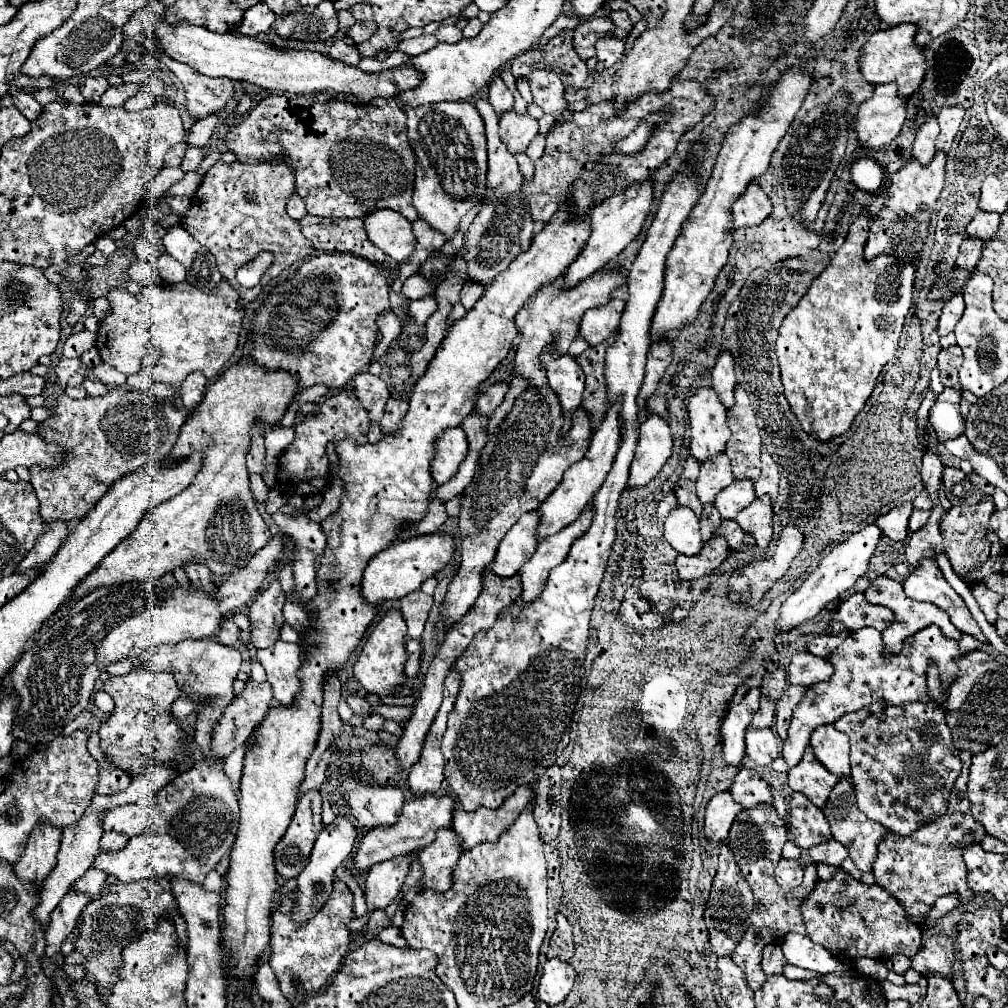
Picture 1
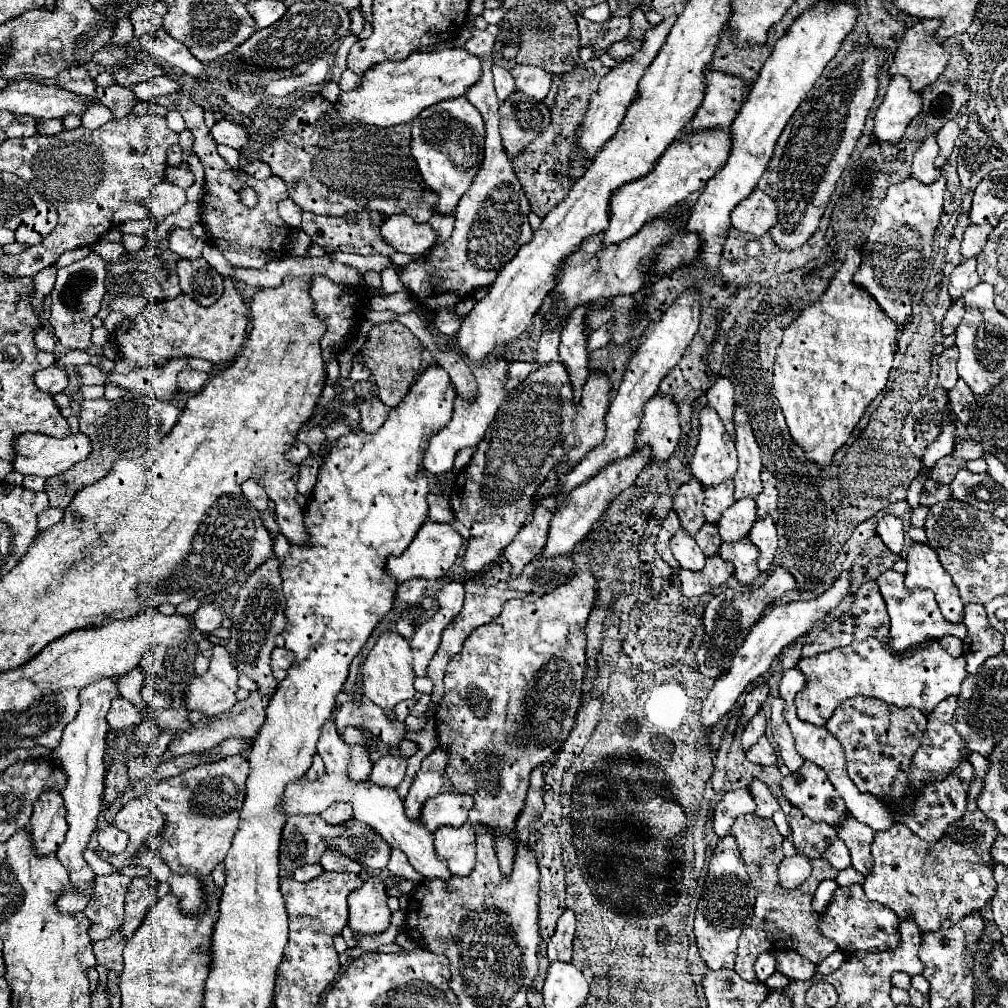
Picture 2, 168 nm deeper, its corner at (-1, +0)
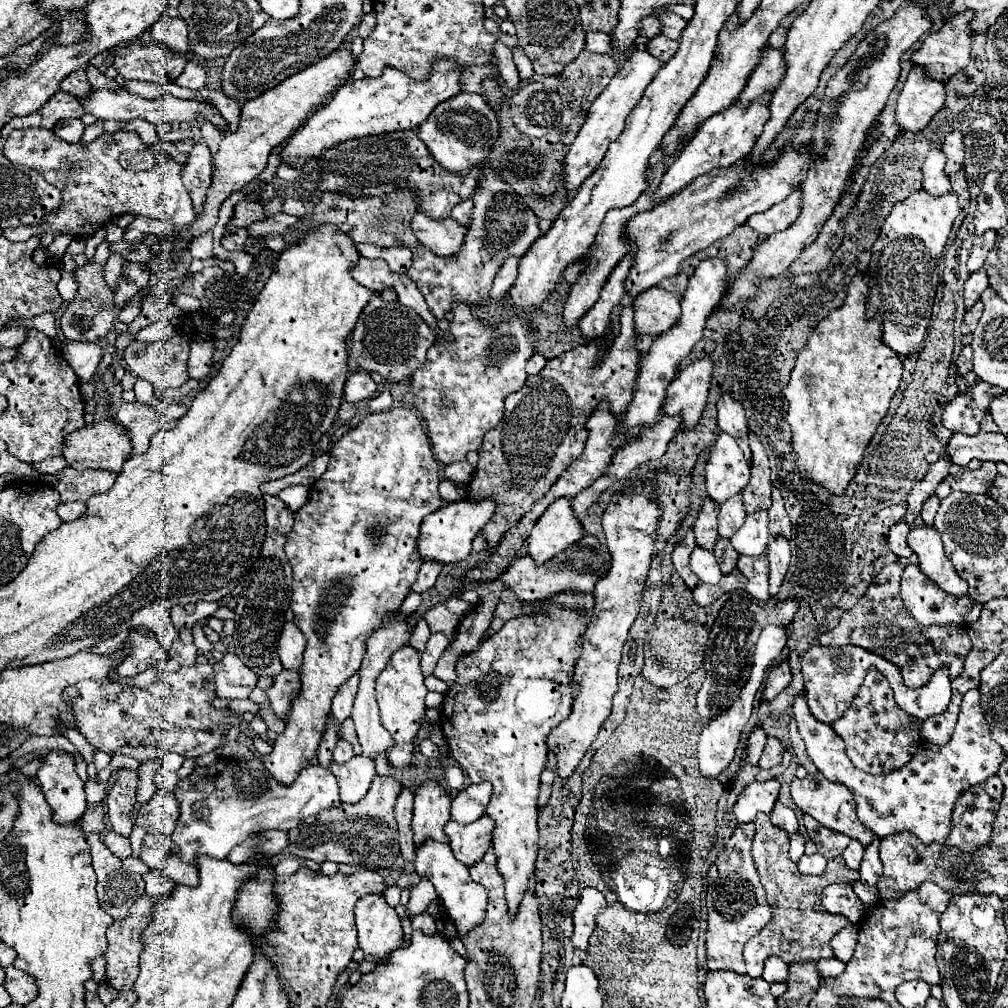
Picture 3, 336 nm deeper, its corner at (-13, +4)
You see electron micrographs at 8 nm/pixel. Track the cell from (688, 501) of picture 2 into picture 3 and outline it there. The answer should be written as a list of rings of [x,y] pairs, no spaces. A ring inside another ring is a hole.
[[[703,500],[701,512],[697,516],[695,522],[695,538],[697,538],[697,546],[705,548],[705,550],[713,550],[715,542],[717,542],[717,514],[719,514],[719,506],[713,500]]]

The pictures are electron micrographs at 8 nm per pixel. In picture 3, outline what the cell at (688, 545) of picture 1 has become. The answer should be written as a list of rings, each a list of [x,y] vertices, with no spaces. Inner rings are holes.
[[[695,548],[695,552],[691,554],[691,570],[697,574],[697,578],[703,584],[719,584],[721,580],[721,572],[719,572],[719,564],[713,556],[713,552],[707,552],[705,548]]]

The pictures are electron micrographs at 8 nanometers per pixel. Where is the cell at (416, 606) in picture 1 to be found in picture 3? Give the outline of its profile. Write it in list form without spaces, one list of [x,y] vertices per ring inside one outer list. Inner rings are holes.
[[[423,562],[421,570],[419,570],[419,576],[417,576],[415,584],[411,586],[413,592],[425,592],[425,590],[429,590],[435,584],[441,568],[443,568],[443,564],[439,564],[439,562]]]

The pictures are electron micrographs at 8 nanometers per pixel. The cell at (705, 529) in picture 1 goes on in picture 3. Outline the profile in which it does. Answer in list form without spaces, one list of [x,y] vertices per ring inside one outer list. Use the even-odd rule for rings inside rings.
[[[719,538],[717,544],[715,544],[715,550],[713,550],[719,566],[721,566],[721,572],[723,574],[731,574],[735,568],[737,568],[737,560],[739,560],[739,554],[735,552],[735,548],[731,546],[729,540],[723,540]]]

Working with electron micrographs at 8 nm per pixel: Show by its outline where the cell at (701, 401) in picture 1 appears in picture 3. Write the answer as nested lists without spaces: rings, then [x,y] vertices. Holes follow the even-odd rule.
[[[721,432],[705,468],[709,498],[717,504],[741,494],[749,482],[749,464],[733,436]]]

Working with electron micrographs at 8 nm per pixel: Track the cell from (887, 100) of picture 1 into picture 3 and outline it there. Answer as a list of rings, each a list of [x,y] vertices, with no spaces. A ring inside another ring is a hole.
[[[915,66],[897,98],[895,118],[905,132],[923,130],[945,104],[945,84],[929,78],[925,68]]]

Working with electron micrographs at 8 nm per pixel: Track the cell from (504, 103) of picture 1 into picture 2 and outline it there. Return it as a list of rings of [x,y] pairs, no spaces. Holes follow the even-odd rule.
[[[493,64],[493,76],[495,76],[497,98],[499,98],[501,102],[505,102],[507,96],[513,94],[513,90],[515,90],[515,80],[513,80],[513,76],[511,76],[505,68],[501,68],[501,66],[497,66],[497,64]]]

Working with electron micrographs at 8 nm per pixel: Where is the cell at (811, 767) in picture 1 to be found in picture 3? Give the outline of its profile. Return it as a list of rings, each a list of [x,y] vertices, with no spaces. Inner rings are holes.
[[[809,774],[803,780],[793,780],[791,782],[791,798],[795,802],[795,806],[813,816],[821,826],[833,830],[833,832],[841,832],[849,838],[859,840],[863,846],[869,846],[873,842],[873,832],[863,828],[863,824],[859,824],[857,820],[857,812],[855,812],[855,800],[851,796],[851,792],[847,792],[847,788],[843,788],[843,784],[833,784],[829,782],[823,774]]]

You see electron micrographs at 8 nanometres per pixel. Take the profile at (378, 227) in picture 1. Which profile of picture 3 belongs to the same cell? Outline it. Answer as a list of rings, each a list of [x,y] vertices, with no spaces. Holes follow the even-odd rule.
[[[423,212],[415,214],[411,228],[413,228],[417,240],[439,256],[457,254],[463,246],[463,238],[467,234],[467,228],[461,226],[459,222],[455,222],[453,218],[433,220],[433,218],[425,216]]]

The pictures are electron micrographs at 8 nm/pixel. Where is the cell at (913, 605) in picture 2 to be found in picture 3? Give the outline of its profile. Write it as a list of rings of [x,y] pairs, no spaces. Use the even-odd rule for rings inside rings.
[[[913,564],[905,566],[903,578],[901,578],[901,598],[903,598],[903,604],[905,604],[907,612],[911,612],[913,618],[923,626],[931,626],[931,624],[939,624],[939,626],[943,626],[943,624],[961,624],[961,626],[967,626],[978,620],[983,608],[983,604],[969,598],[967,594],[959,596],[959,598],[947,594],[945,590],[941,590],[931,578],[927,578]]]

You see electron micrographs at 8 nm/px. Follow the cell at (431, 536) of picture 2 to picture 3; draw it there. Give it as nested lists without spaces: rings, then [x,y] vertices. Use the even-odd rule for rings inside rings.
[[[459,500],[455,504],[445,504],[437,512],[429,514],[421,526],[419,536],[419,552],[425,560],[437,560],[437,562],[459,562],[469,556],[473,538],[483,530],[483,526],[491,520],[495,514],[495,502],[485,500]]]

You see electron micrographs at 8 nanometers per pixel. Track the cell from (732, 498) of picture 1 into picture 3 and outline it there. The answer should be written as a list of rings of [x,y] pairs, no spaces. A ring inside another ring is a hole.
[[[759,510],[753,514],[747,514],[747,520],[739,532],[731,538],[733,548],[743,556],[761,556],[767,552],[769,528],[767,528],[767,512]]]

